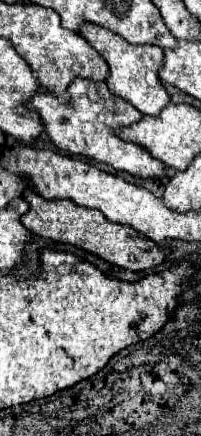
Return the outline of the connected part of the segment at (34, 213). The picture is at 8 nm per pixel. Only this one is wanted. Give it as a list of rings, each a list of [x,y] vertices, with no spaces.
[[[25,189],[23,199],[31,205],[29,211],[21,217],[21,223],[35,235],[57,241],[57,243],[69,243],[75,245],[79,249],[85,249],[97,257],[101,257],[103,261],[117,265],[121,269],[129,269],[129,271],[143,271],[143,269],[151,269],[163,263],[165,253],[159,245],[155,245],[151,239],[147,239],[147,245],[151,247],[151,251],[141,251],[135,245],[135,235],[137,231],[129,225],[113,225],[109,223],[99,211],[95,209],[87,209],[87,207],[79,207],[73,201],[47,201],[41,195],[35,195],[31,189]]]

